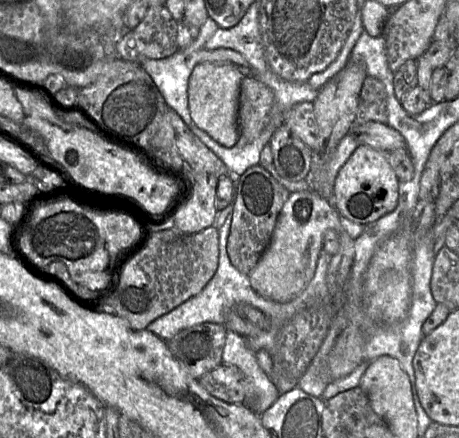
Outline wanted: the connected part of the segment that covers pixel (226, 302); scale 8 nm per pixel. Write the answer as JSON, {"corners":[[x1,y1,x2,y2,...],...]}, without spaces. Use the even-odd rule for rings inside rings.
{"corners":[[232,213,224,224,218,229,219,233,219,260,217,270,197,295,183,302,170,312,160,316,148,324,146,330,156,334,163,340,172,339,181,330,199,325,202,323,223,323,227,318,228,311,236,304,249,304,260,310,269,320,270,325,282,325,291,319,296,312,306,306,313,304,331,304,331,296,327,285,327,270,329,258,323,249,318,259,315,274,307,288,296,298,286,303,279,303,259,295,251,286,249,276,241,273,230,261,227,253,227,241,232,223]]}

